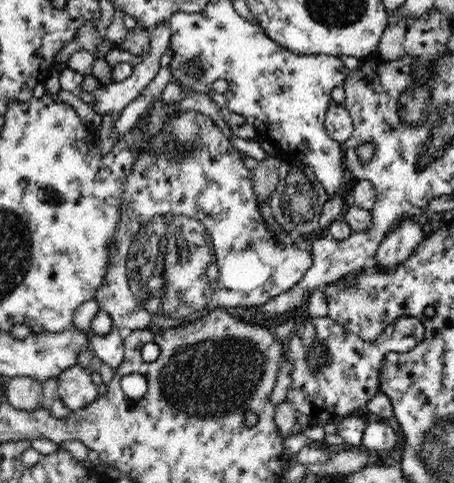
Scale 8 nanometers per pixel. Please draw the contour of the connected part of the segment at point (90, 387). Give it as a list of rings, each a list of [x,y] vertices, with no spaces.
[[[74,365],[62,372],[56,380],[58,382],[56,395],[72,411],[87,407],[99,397],[98,379],[92,374],[86,374],[85,369],[80,365]]]

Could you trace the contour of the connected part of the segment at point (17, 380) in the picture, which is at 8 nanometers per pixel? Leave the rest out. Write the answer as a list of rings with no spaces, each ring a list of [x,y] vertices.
[[[15,377],[6,383],[5,402],[18,410],[33,411],[39,406],[38,394],[42,384],[28,377]]]

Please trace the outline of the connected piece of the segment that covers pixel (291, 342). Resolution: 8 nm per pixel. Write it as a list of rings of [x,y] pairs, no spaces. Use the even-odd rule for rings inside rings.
[[[326,317],[313,318],[300,323],[294,328],[291,337],[286,341],[285,356],[289,358],[292,367],[292,384],[286,393],[289,402],[297,412],[312,418],[313,426],[326,426],[326,424],[340,421],[343,417],[352,415],[356,410],[364,411],[365,406],[374,395],[379,392],[379,370],[383,358],[388,352],[408,352],[424,340],[424,325],[416,318],[402,317],[395,323],[389,324],[376,340],[368,342],[361,336],[348,332],[341,324],[332,323]]]

